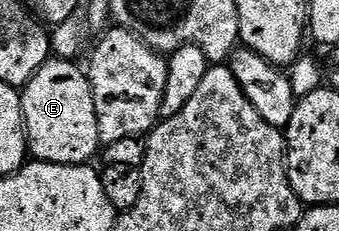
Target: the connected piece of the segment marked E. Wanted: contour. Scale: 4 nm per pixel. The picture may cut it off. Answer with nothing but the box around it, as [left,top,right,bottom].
[20,58,102,165]

